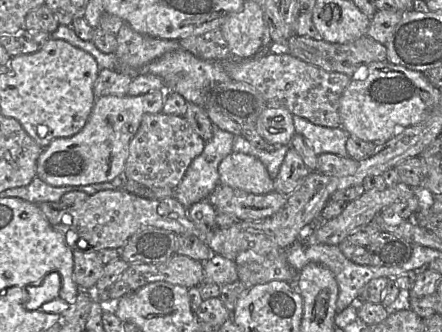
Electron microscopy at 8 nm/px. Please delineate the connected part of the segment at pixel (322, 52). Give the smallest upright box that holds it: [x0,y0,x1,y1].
[288,35,387,77]

